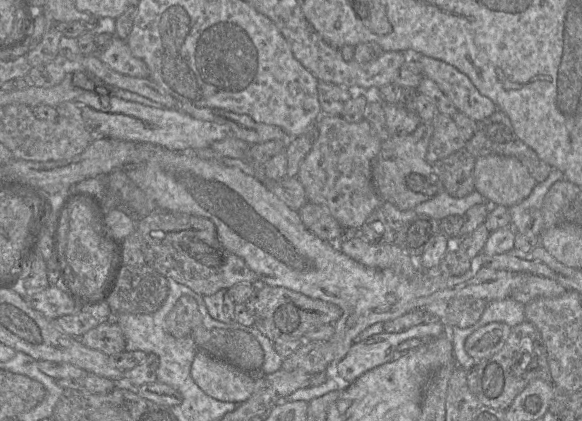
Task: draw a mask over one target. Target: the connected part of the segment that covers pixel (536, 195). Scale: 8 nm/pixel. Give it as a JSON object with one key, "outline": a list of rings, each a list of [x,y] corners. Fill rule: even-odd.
{"outline":[[[552,169],[545,181],[537,182],[527,198],[509,207],[511,216],[510,227],[515,232],[540,238],[544,232],[544,218],[542,214],[544,197],[555,182],[564,179],[565,176],[560,170]]]}

